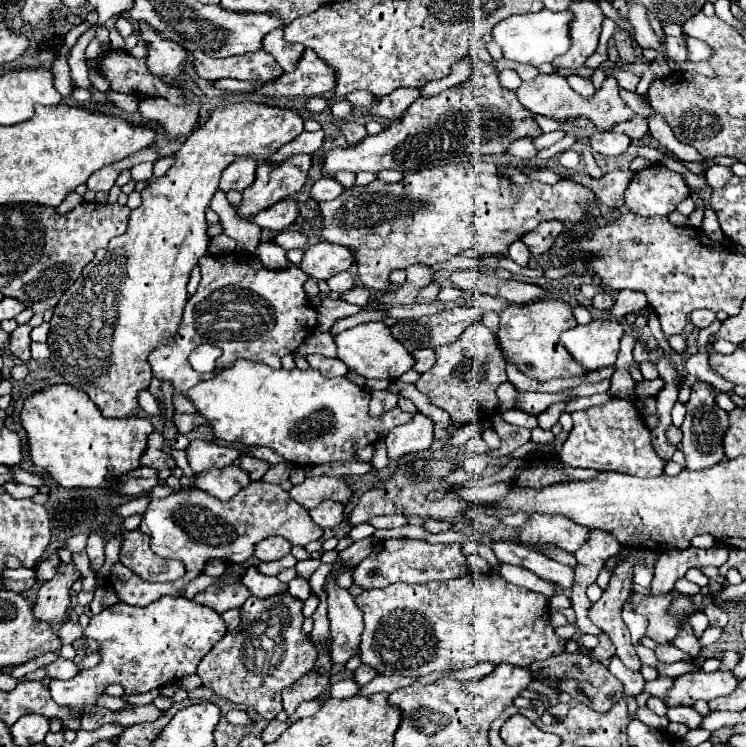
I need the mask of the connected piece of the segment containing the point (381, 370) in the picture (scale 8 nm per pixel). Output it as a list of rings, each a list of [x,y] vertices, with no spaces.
[[[363,323],[335,335],[337,359],[341,359],[349,369],[365,379],[399,379],[405,371],[415,365],[413,355],[395,339],[385,323]]]

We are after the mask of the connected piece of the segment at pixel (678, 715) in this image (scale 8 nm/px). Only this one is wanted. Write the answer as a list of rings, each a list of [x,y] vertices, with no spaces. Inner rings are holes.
[[[669,707],[667,719],[677,721],[677,723],[685,723],[689,729],[697,729],[697,727],[701,727],[703,715],[697,713],[693,707]]]

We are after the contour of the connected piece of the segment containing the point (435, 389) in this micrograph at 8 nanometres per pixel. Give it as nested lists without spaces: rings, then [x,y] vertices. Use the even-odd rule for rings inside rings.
[[[483,325],[469,327],[459,341],[437,347],[437,363],[421,375],[415,387],[425,393],[433,405],[447,411],[453,423],[483,423],[493,419],[499,401],[495,389],[507,381],[505,359],[497,347],[493,333]]]

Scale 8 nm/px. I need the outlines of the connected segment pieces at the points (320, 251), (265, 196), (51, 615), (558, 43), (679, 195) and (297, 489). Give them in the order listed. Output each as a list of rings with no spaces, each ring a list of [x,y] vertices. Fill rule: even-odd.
[[[323,241],[305,251],[299,267],[307,277],[327,281],[333,275],[347,271],[353,263],[355,263],[355,257],[349,249]]]
[[[293,155],[289,157],[289,161],[281,163],[281,167],[277,165],[269,165],[269,163],[261,163],[257,167],[257,177],[253,181],[253,185],[249,185],[245,191],[243,191],[243,199],[241,203],[235,207],[237,213],[259,213],[271,205],[275,205],[277,201],[281,199],[287,199],[289,195],[297,193],[303,183],[307,181],[307,171],[311,167],[311,155]]]
[[[59,563],[57,573],[51,581],[43,583],[37,593],[37,603],[33,607],[33,613],[37,619],[59,625],[67,619],[69,609],[69,591],[71,585],[81,577],[81,573],[75,569],[73,563],[65,565]]]
[[[547,9],[529,13],[529,15],[515,15],[515,17],[501,21],[497,25],[497,29],[493,29],[493,39],[501,45],[507,59],[539,67],[543,63],[553,63],[555,57],[569,51],[569,47],[571,47],[571,37],[569,37],[571,19],[573,19],[571,11],[553,13]]]
[[[655,163],[635,173],[625,191],[625,207],[643,217],[669,215],[687,195],[689,187],[683,177],[663,163]]]
[[[311,477],[311,479],[305,479],[301,485],[295,485],[289,491],[289,495],[293,497],[293,501],[303,505],[305,509],[313,509],[325,499],[331,499],[331,501],[345,505],[345,503],[349,503],[353,491],[343,479]]]

